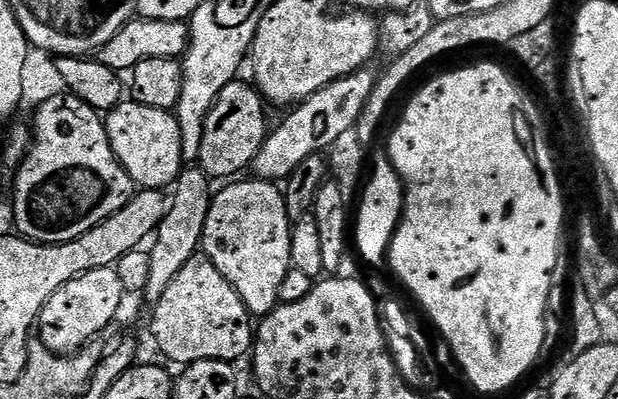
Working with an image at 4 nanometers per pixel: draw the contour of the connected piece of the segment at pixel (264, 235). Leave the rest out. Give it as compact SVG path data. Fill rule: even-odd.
M251 177L245 183L232 181L215 192L206 217L203 254L230 281L254 317L268 315L280 303L286 273L292 270L290 237L293 221L287 215L284 192L275 182Z

